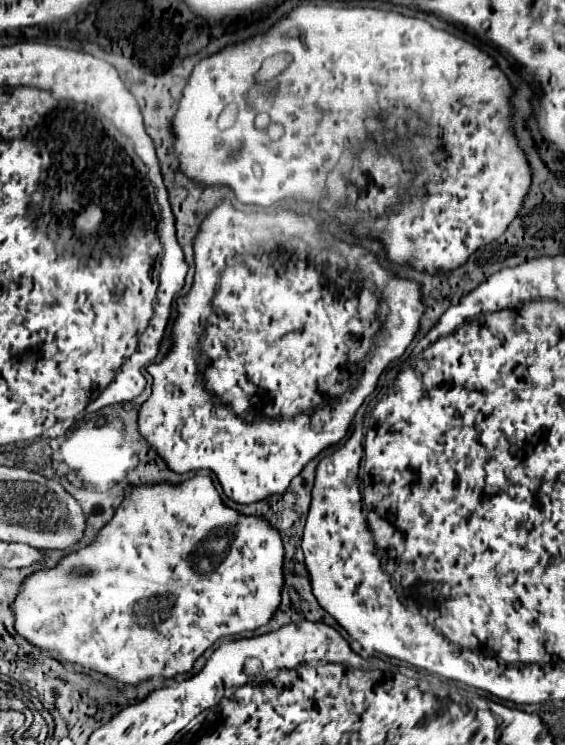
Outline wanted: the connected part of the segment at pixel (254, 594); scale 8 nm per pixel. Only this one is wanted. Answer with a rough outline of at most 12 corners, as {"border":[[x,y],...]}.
{"border":[[211,479],[133,487],[15,629],[121,683],[271,619],[283,543]]}

